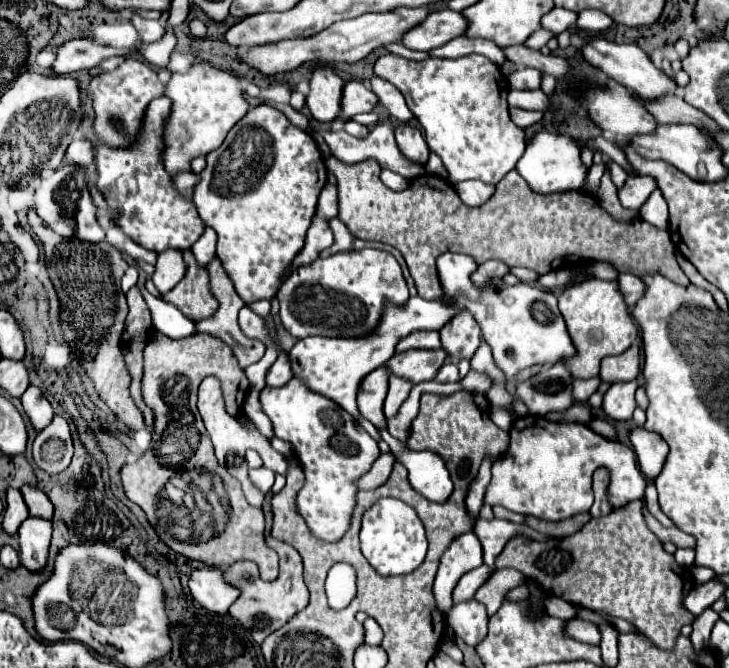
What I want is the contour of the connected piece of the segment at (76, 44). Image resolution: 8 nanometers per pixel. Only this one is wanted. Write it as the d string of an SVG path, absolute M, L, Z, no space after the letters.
M80 38L80 40L70 40L66 44L60 46L58 56L52 64L52 70L56 74L72 74L78 70L90 70L96 68L102 60L116 56L116 54L130 54L132 50L118 50L114 46L104 46L104 44L96 44L88 38Z

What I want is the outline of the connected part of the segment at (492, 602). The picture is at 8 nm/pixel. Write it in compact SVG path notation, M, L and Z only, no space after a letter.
M494 570L494 574L486 580L486 584L478 588L476 600L486 604L488 616L492 616L502 606L506 594L524 582L526 576L522 576L522 572L518 570Z

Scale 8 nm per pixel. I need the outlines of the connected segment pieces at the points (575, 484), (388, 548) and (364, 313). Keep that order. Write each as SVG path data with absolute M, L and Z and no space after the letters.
M532 414L524 416L524 418L516 418L510 428L510 446L492 466L492 482L486 490L484 502L490 506L500 504L508 510L514 510L514 512L520 512L526 516L528 514L538 516L542 520L564 520L564 518L570 518L570 516L590 510L590 504L594 500L592 474L600 466L608 468L612 474L612 508L620 508L622 504L644 496L648 480L642 474L632 448L628 448L620 442L612 442L612 440L592 432L584 424L558 424L558 422L550 422L542 416L532 416Z
M382 498L364 514L364 524L360 530L362 554L382 576L402 576L414 572L426 558L428 540L416 512L402 500Z
M382 250L338 252L302 266L282 284L278 292L280 320L296 336L364 336L372 332L384 310L384 300L404 304L410 298L402 268L396 258Z

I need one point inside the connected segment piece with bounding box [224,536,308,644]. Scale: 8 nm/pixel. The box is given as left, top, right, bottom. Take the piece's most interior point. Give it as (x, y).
(264, 607)

